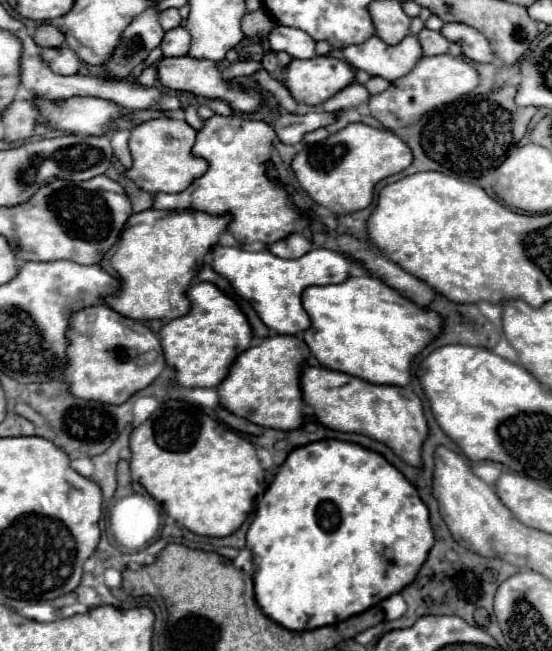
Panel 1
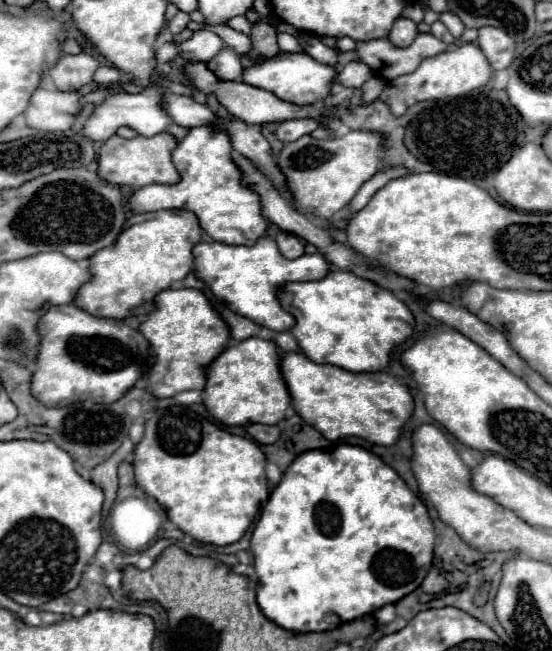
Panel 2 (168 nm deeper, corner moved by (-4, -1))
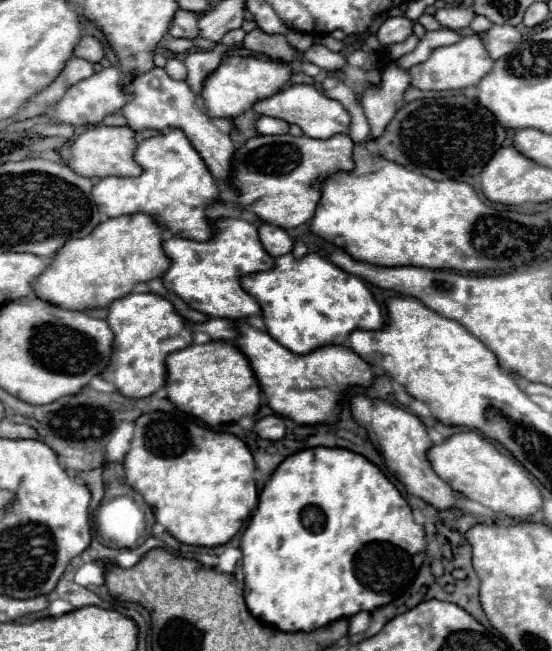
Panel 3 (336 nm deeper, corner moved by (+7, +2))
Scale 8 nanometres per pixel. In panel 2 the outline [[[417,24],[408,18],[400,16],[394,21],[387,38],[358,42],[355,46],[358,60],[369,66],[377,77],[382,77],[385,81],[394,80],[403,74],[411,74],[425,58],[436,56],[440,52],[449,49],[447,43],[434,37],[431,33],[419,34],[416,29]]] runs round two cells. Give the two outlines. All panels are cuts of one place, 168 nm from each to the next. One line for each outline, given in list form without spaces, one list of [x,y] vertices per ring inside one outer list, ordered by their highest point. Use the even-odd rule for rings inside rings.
[[[400,16],[394,21],[390,32],[388,33],[388,40],[392,42],[393,46],[410,46],[418,35],[416,26],[417,24],[412,22],[412,20]]]
[[[418,33],[410,46],[393,46],[387,37],[358,42],[355,51],[358,60],[369,66],[377,77],[389,81],[415,72],[425,58],[436,56],[449,47],[431,33]]]

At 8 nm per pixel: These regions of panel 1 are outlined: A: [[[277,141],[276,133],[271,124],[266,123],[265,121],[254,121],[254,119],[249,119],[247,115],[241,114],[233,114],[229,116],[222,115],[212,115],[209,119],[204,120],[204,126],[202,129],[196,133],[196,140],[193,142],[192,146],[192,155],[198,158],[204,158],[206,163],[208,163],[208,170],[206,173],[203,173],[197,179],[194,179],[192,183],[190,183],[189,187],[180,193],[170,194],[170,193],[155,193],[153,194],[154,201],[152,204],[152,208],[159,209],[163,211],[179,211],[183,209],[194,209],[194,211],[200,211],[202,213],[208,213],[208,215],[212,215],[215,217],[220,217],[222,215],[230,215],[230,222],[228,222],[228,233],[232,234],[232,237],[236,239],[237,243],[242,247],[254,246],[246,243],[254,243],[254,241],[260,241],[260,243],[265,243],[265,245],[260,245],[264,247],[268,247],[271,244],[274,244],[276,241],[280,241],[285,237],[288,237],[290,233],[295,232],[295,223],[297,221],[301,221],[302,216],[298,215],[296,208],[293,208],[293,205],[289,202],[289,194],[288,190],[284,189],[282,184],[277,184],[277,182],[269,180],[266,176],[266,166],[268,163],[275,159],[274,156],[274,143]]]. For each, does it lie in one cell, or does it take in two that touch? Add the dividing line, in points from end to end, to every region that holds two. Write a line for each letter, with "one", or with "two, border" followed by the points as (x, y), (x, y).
A: one

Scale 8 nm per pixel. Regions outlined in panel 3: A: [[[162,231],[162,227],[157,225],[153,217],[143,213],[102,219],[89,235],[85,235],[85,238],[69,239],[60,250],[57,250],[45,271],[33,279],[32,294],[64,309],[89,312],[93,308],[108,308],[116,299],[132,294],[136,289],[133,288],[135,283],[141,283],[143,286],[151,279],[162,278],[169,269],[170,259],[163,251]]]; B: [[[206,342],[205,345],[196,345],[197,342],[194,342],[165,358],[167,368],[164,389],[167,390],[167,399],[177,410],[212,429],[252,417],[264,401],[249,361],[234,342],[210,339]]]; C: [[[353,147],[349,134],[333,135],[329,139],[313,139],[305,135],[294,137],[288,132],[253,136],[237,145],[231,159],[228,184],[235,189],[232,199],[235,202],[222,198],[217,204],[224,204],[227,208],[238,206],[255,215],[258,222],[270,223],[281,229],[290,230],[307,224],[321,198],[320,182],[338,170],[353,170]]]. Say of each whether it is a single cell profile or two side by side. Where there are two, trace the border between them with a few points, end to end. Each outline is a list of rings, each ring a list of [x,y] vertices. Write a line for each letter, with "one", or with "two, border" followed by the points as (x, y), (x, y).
A: one
B: one
C: one

